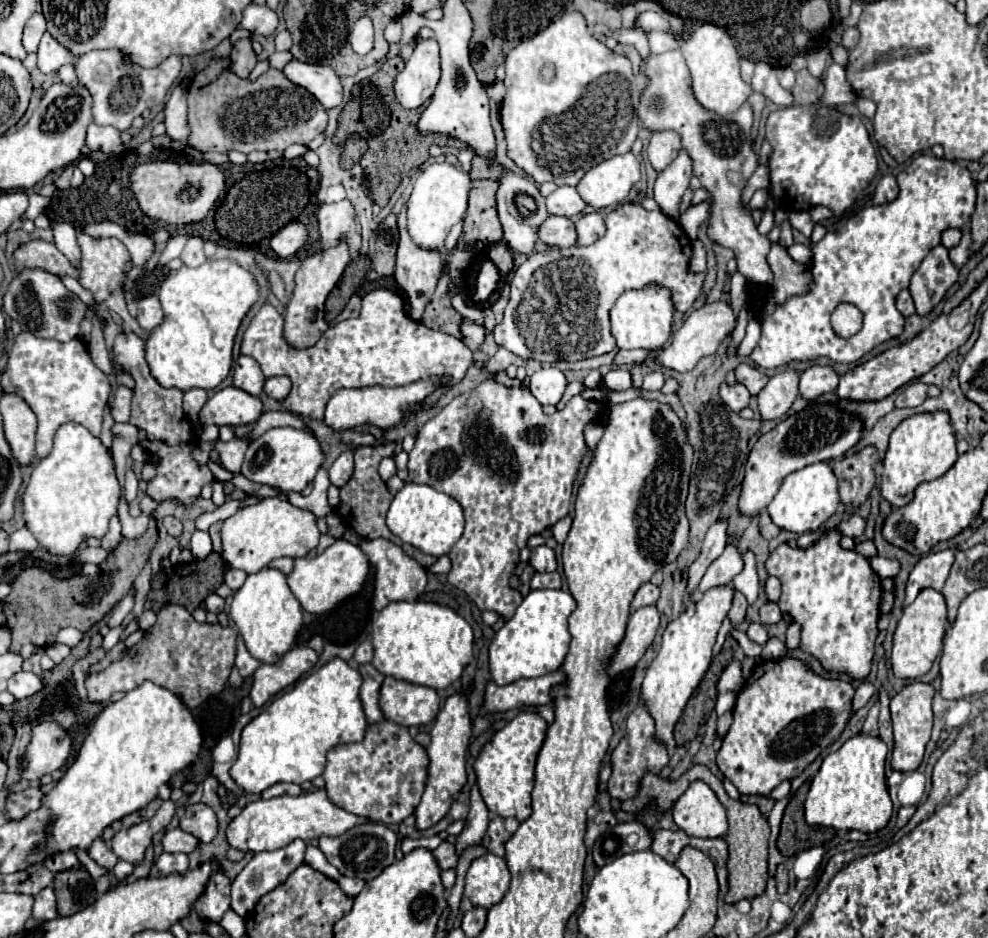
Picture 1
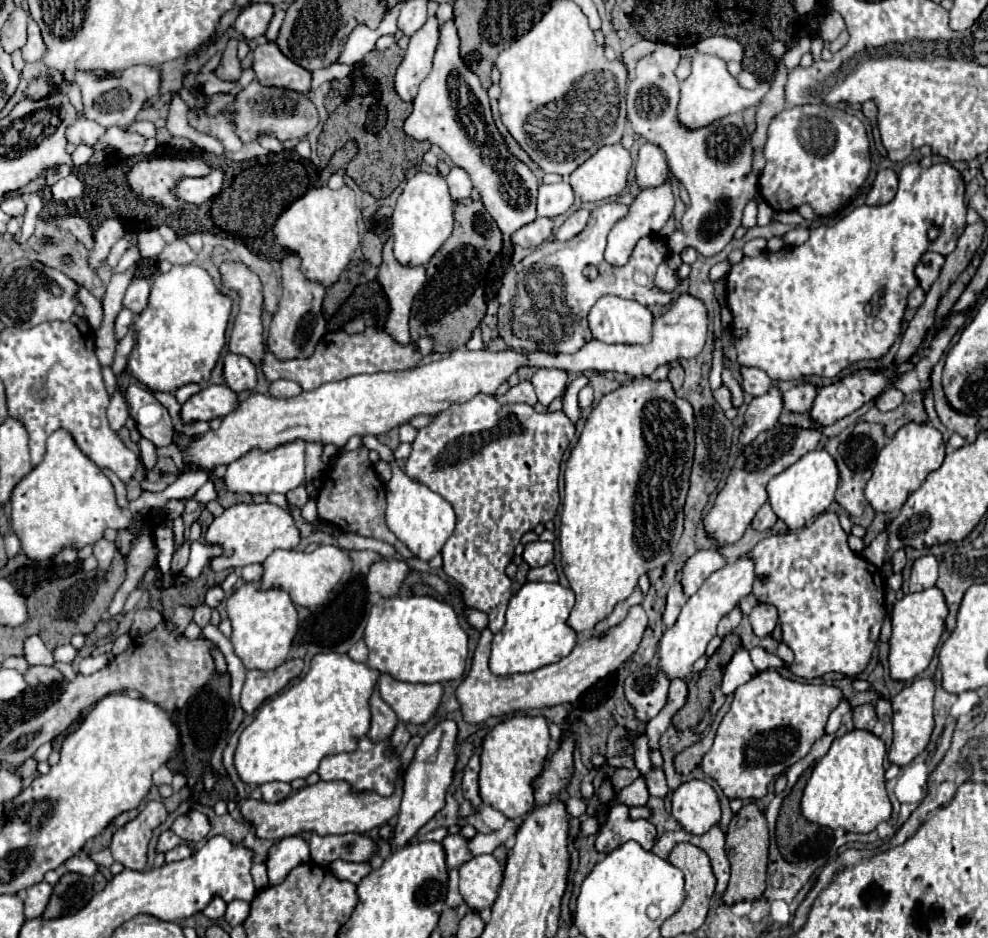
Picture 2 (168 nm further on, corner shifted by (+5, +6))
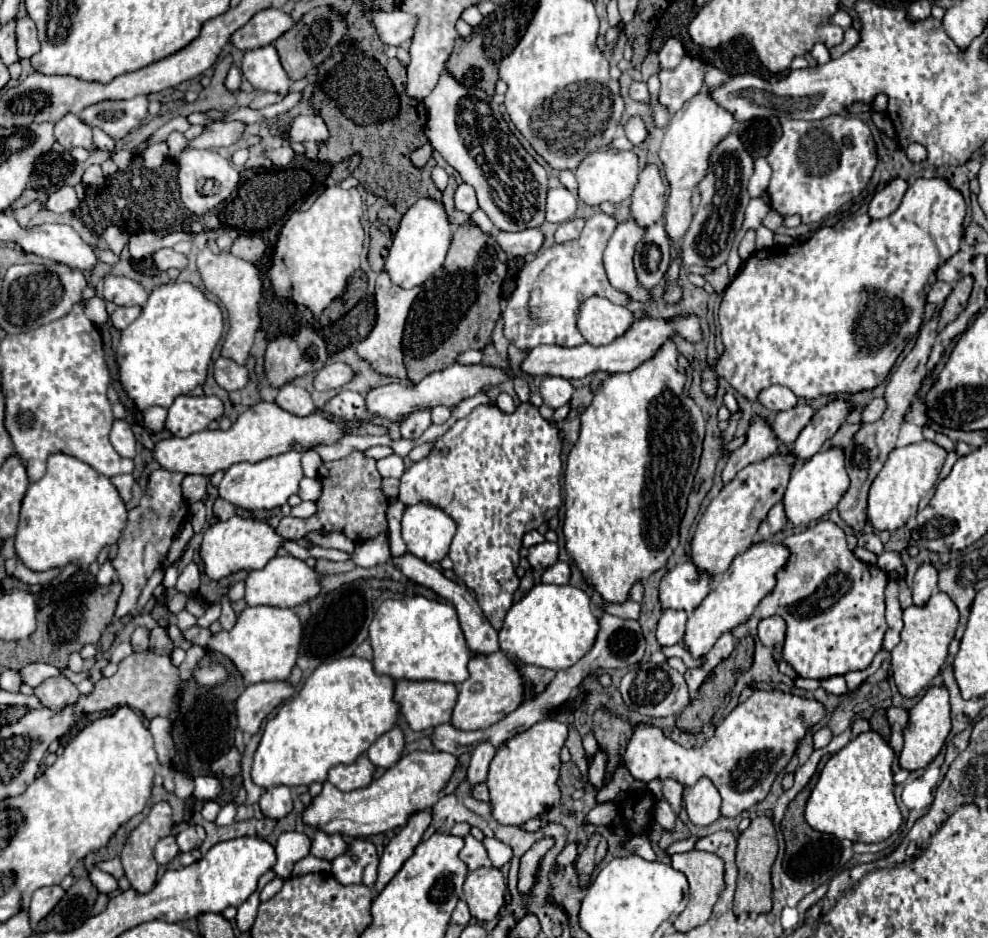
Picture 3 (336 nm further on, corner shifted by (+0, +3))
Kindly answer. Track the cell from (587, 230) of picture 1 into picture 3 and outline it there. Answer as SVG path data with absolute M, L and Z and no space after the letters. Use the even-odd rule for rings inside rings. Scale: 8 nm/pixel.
M570 219L562 223L554 233L554 243L566 243L576 239L582 233L582 227L584 227L584 219Z

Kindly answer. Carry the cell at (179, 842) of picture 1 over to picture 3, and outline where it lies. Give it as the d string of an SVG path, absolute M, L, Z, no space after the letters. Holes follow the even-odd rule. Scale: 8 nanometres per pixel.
M168 835L168 837L164 837L164 839L160 839L160 841L156 843L156 847L154 847L154 861L156 861L158 865L166 865L166 863L170 863L178 853L180 853L180 849L178 849L178 845L176 845L176 839L174 839L172 835Z

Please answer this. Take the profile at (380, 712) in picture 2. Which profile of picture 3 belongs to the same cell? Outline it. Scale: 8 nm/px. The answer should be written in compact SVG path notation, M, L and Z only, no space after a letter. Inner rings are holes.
M396 725L392 731L384 733L370 749L368 749L368 759L376 765L376 767L392 767L400 755L402 755L402 749L404 749L404 735L400 731L400 727Z

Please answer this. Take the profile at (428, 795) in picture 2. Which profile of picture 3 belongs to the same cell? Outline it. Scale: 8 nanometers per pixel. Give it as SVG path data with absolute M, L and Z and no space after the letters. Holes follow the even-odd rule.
M420 811L410 817L408 825L404 825L394 839L390 839L378 863L378 879L376 879L378 893L390 883L390 879L400 871L404 861L414 853L428 825L430 825L430 811Z

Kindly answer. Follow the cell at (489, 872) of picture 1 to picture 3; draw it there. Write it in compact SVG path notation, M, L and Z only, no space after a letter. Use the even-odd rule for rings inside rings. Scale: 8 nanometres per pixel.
M480 867L468 873L462 899L476 921L492 921L504 905L506 879L496 867Z

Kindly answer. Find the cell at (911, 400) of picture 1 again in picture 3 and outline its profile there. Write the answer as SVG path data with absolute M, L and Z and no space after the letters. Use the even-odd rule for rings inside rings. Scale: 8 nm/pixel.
M872 399L864 409L862 409L862 419L860 419L860 425L866 425L866 423L874 423L882 417L882 411L884 411L884 399Z

